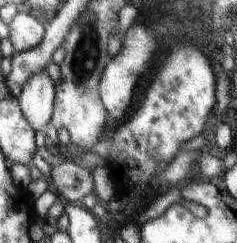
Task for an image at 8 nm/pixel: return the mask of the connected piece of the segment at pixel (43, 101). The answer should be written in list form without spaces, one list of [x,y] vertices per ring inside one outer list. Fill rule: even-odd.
[[[46,71],[36,72],[26,83],[23,83],[20,97],[17,97],[23,116],[28,120],[36,132],[44,132],[48,123],[51,122],[53,109],[55,106],[55,87],[53,80],[48,76]]]

